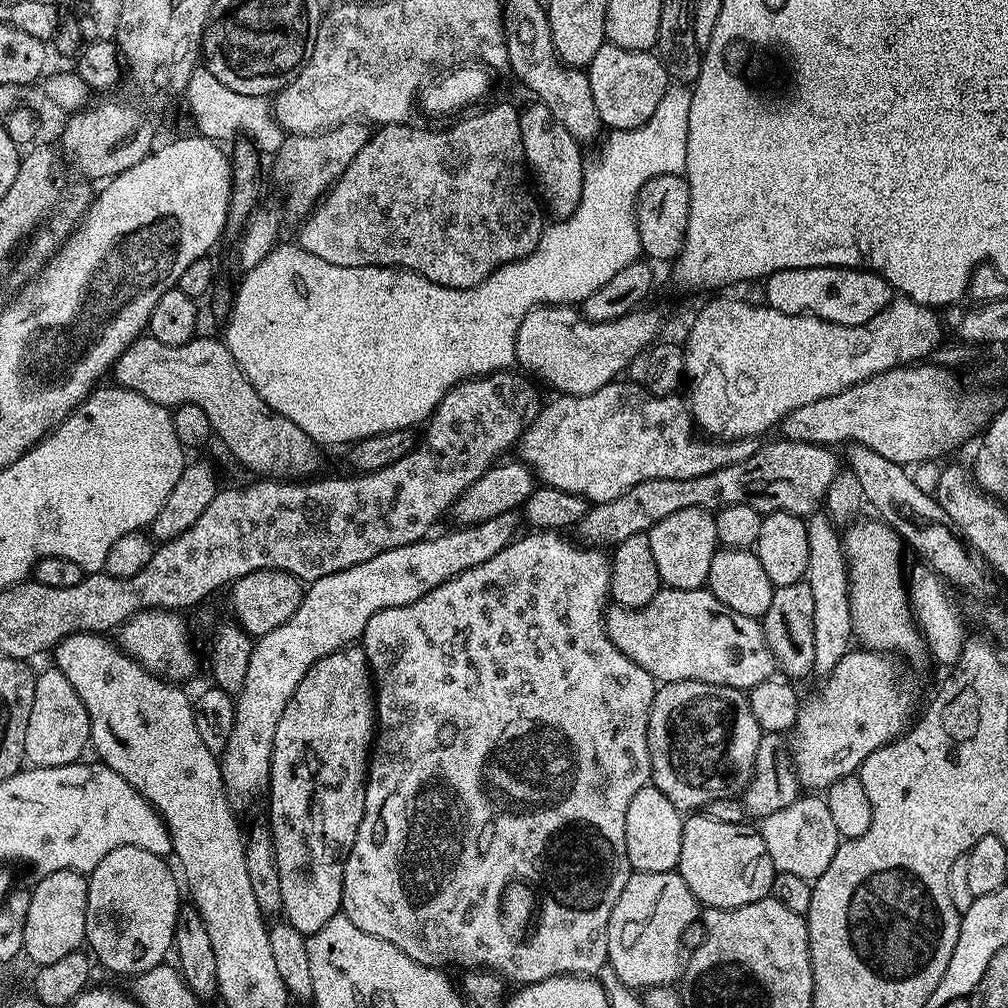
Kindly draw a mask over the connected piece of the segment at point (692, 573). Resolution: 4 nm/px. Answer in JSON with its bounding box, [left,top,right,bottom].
[646,508,718,590]

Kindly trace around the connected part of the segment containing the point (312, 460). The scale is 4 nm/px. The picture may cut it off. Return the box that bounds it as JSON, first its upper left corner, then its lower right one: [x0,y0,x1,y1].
[114,334,320,478]

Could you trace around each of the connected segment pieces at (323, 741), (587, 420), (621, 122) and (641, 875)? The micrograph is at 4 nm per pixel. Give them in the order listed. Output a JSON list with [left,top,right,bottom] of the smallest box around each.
[[267,646,376,937],[518,383,758,504],[586,42,670,130],[608,871,698,990]]

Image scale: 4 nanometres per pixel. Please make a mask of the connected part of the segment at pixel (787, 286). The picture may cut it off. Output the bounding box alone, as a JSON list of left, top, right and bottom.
[763,268,894,328]

